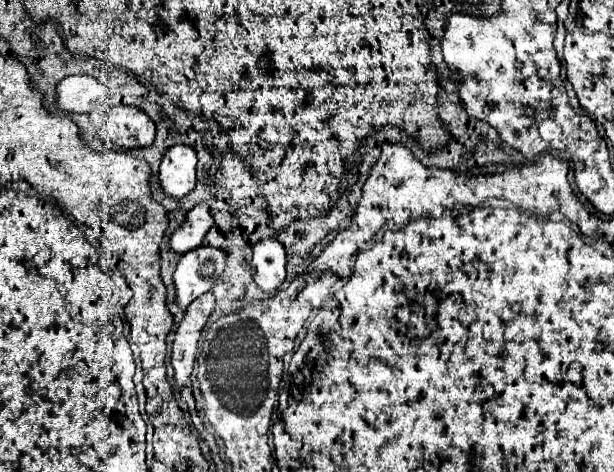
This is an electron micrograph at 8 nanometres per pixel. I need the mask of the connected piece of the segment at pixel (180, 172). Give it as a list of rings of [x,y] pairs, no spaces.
[[[175,144],[163,152],[159,166],[159,184],[167,196],[183,198],[195,188],[197,156],[191,146]]]

